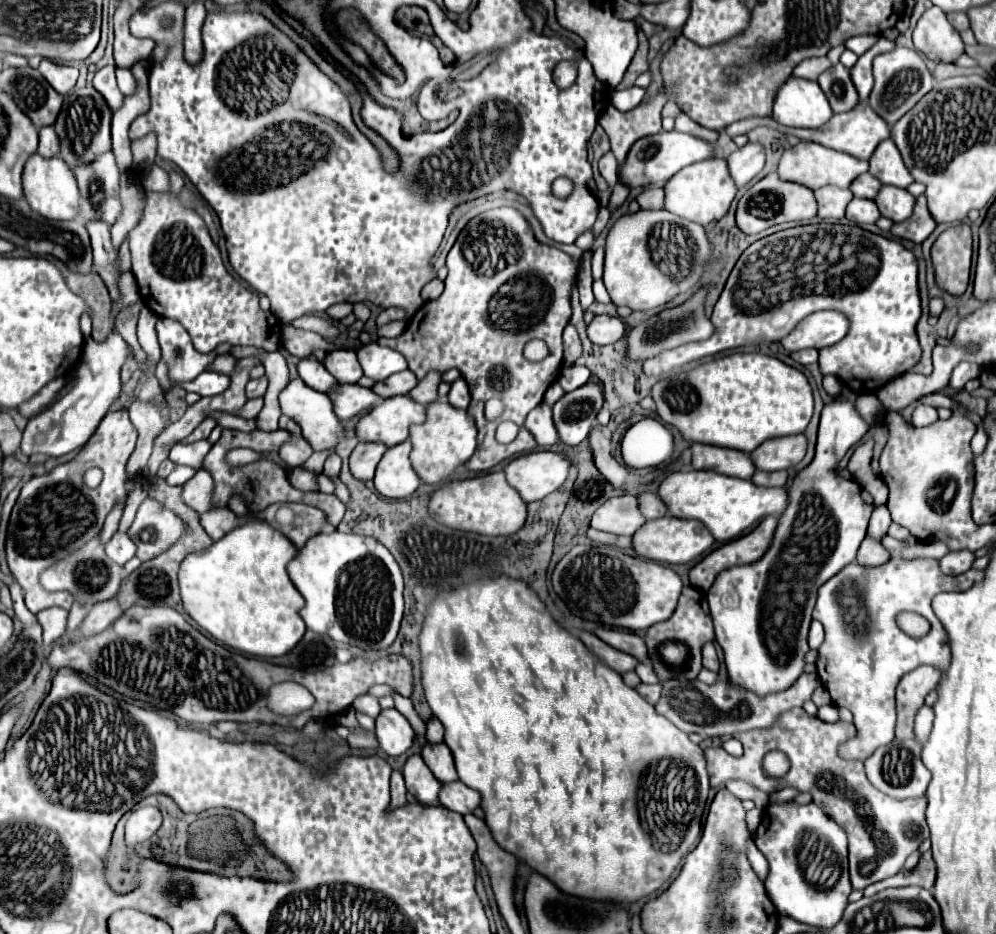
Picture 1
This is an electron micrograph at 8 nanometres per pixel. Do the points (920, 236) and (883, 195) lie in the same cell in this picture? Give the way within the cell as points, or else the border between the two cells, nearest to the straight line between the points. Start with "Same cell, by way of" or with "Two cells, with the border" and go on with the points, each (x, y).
Two cells, with the border (895, 223), (905, 223), (905, 221), (908, 221), (908, 218), (912, 217), (916, 205), (916, 197)

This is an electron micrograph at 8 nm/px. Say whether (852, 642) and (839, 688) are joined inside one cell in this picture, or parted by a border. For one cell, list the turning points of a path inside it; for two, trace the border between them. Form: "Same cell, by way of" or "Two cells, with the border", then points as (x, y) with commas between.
Same cell, by way of (845, 665)

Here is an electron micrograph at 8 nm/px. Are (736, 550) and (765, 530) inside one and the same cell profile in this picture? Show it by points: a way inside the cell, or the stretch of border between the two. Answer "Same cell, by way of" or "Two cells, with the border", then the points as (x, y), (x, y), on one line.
Same cell, by way of (752, 546)

